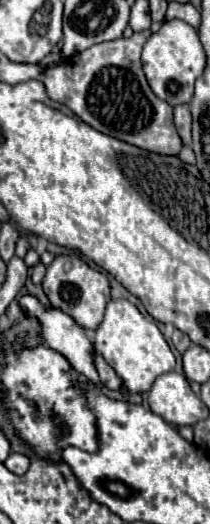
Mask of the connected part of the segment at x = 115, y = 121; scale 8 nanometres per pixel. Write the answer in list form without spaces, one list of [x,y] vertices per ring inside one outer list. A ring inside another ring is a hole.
[[[143,30],[131,38],[95,44],[73,58],[65,58],[57,66],[45,68],[41,82],[45,84],[51,100],[65,104],[95,130],[155,154],[177,156],[183,142],[173,126],[173,106],[161,102],[161,98],[153,94],[141,70],[141,50],[149,36],[151,32]]]

